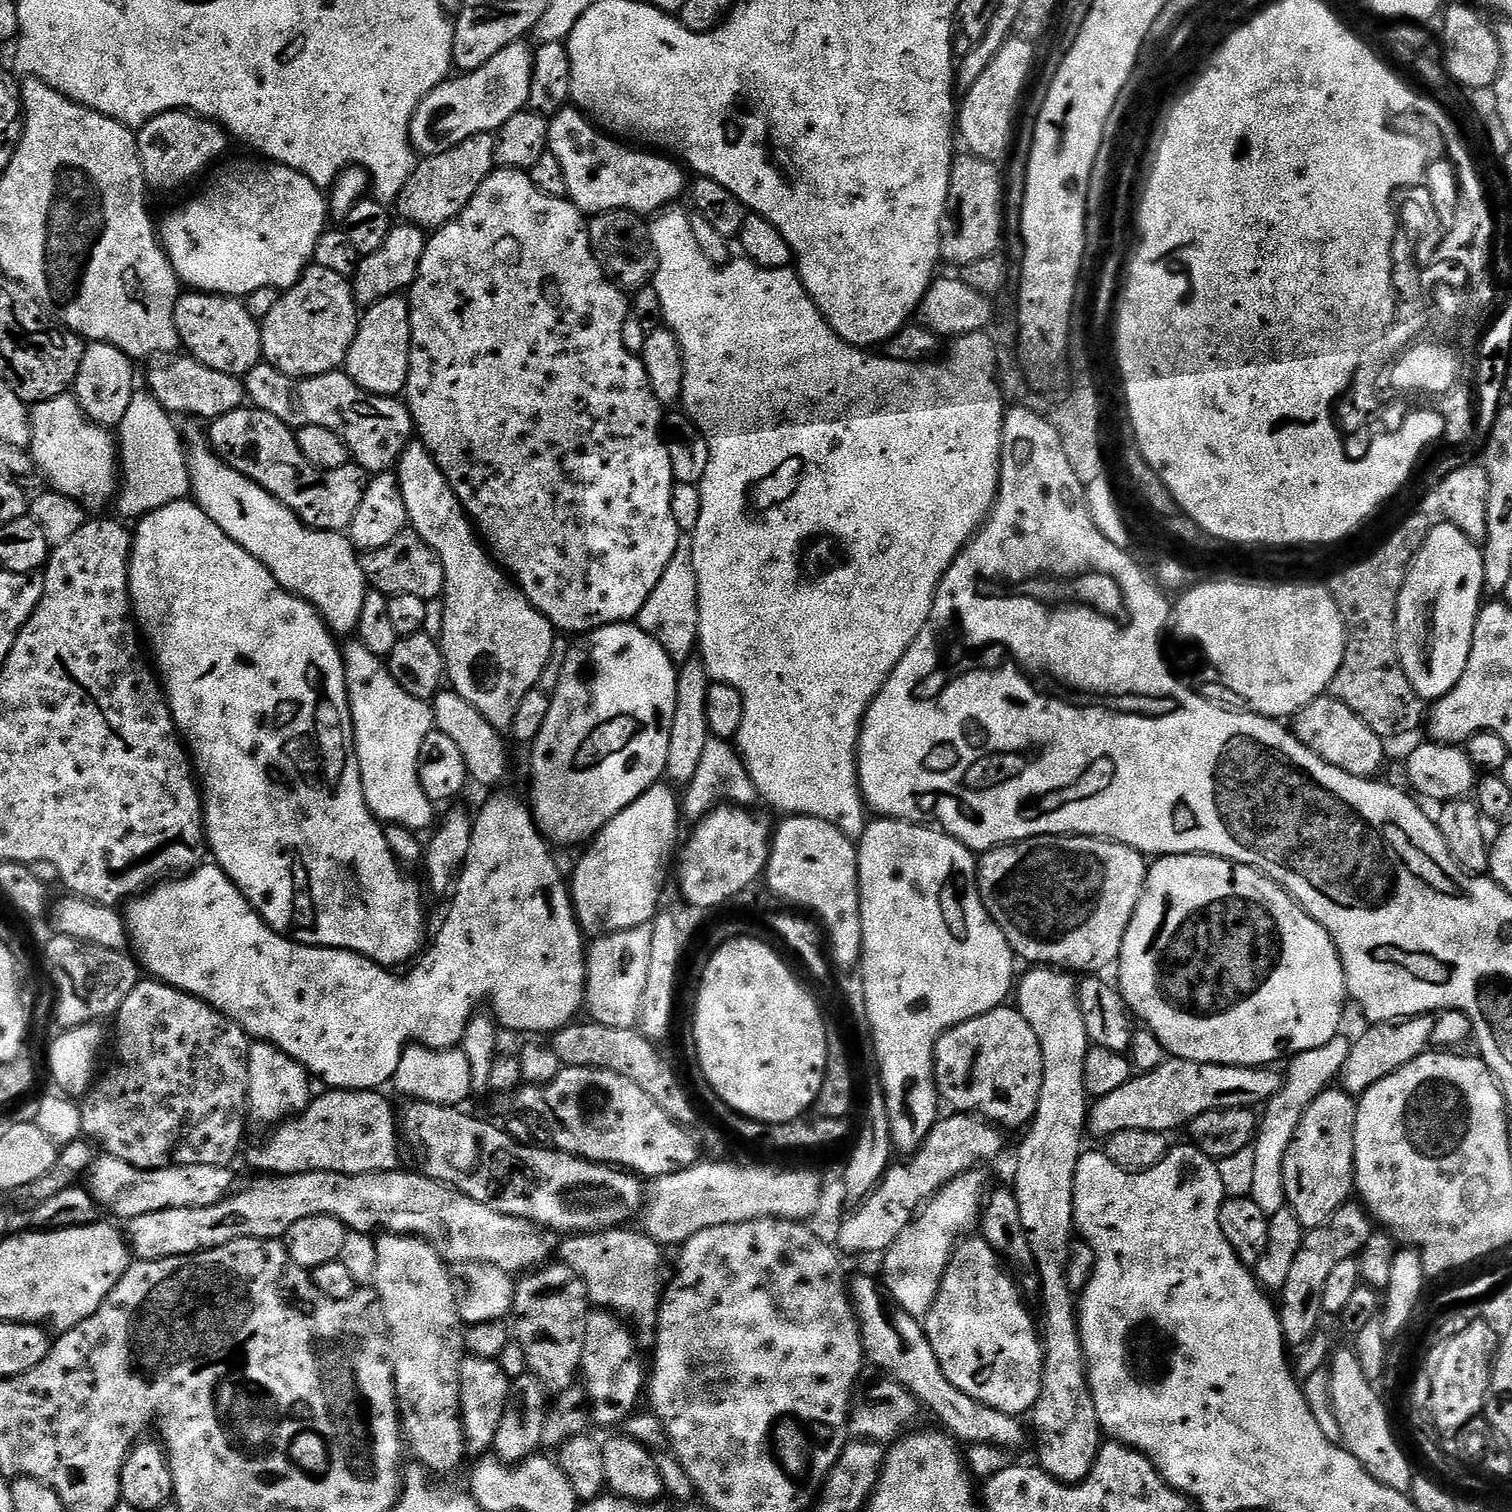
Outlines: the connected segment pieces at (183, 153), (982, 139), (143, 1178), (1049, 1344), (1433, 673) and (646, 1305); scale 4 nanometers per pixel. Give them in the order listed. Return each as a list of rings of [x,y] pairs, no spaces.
[[[167,112],[150,118],[136,132],[145,185],[156,192],[176,192],[200,176],[228,148],[230,137],[223,126],[194,112]]]
[[[1010,38],[1002,50],[994,54],[994,62],[986,66],[982,78],[974,82],[969,92],[963,93],[958,104],[958,140],[968,147],[965,149],[971,155],[993,162],[1000,162],[1004,155],[1004,159],[1009,155],[1013,147],[1012,131],[1015,133],[1018,128],[1020,95],[1023,94],[1024,87],[1025,92],[1029,87],[1028,75],[1036,60],[1036,52],[1032,48],[1035,48],[1033,41]]]
[[[100,1154],[88,1168],[86,1187],[103,1211],[105,1208],[117,1216],[117,1221],[127,1222],[142,1214],[154,1214],[154,1210],[214,1206],[214,1202],[222,1202],[232,1195],[232,1171],[231,1167],[177,1164],[171,1164],[168,1168],[139,1168],[130,1166],[130,1162],[122,1162],[122,1158]]]
[[[1032,966],[1027,971],[1024,977],[1023,975],[1019,977],[1018,987],[1014,992],[1014,1000],[1016,996],[1014,1004],[1022,1014],[1022,1018],[1030,1022],[1030,1030],[1034,1030],[1034,1035],[1038,1037],[1038,1046],[1042,1046],[1042,1062],[1044,1063],[1042,1094],[1038,1098],[1036,1115],[1033,1116],[1032,1123],[1027,1125],[1023,1133],[1025,1134],[1024,1141],[1021,1142],[1020,1149],[1016,1152],[1016,1184],[1014,1183],[1018,1208],[1022,1210],[1022,1226],[1026,1226],[1026,1238],[1030,1238],[1030,1250],[1034,1250],[1034,1262],[1040,1272],[1038,1298],[1044,1302],[1042,1390],[1038,1394],[1038,1402],[1032,1407],[1030,1419],[1033,1424],[1031,1427],[1034,1429],[1034,1444],[1036,1440],[1036,1448],[1040,1451],[1039,1467],[1044,1468],[1055,1480],[1060,1480],[1064,1484],[1080,1484],[1090,1474],[1102,1443],[1098,1410],[1094,1406],[1094,1398],[1088,1385],[1088,1367],[1082,1350],[1078,1296],[1073,1292],[1068,1281],[1068,1263],[1076,1227],[1074,1186],[1082,1155],[1080,1143],[1083,1142],[1084,1136],[1086,1137],[1090,1107],[1090,1097],[1084,1081],[1086,1054],[1090,1041],[1086,1034],[1086,1022],[1082,1018],[1080,1009],[1077,977],[1059,968],[1047,966]]]
[[[1433,523],[1419,554],[1412,559],[1408,577],[1400,591],[1396,611],[1396,631],[1400,633],[1400,661],[1425,702],[1443,700],[1462,678],[1470,658],[1476,619],[1482,607],[1484,553],[1458,526]]]
[[[605,1230],[587,1234],[572,1234],[560,1244],[559,1259],[568,1264],[580,1275],[586,1286],[588,1299],[597,1309],[611,1310],[617,1316],[634,1325],[635,1335],[641,1345],[656,1343],[656,1330],[660,1318],[660,1305],[666,1292],[666,1276],[664,1280],[664,1256],[661,1245],[645,1236],[643,1231],[624,1232],[628,1230]]]

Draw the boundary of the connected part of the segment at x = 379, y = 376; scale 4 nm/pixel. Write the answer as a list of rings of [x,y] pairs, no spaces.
[[[403,295],[387,296],[370,305],[360,316],[348,356],[342,368],[359,388],[370,394],[399,397],[408,386],[408,367],[412,349],[410,310]]]

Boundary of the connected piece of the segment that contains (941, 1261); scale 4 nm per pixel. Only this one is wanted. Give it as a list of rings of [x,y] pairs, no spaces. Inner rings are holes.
[[[973,1170],[954,1178],[924,1205],[919,1215],[906,1226],[906,1230],[898,1234],[894,1246],[883,1253],[883,1287],[898,1302],[898,1306],[902,1306],[902,1310],[906,1310],[906,1314],[915,1320],[922,1322],[928,1317],[936,1296],[940,1293],[940,1284],[944,1281],[957,1243],[975,1233],[981,1223],[982,1205],[986,1199],[982,1173],[983,1171]]]

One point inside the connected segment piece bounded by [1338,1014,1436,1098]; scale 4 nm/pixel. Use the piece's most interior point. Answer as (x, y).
(1385, 1048)

